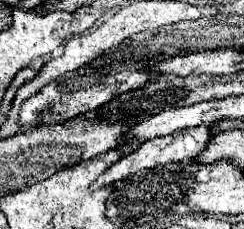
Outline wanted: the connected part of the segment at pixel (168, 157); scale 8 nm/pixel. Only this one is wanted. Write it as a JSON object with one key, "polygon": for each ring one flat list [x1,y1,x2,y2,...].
{"polygon":[[198,126,198,128,178,130,176,134,170,134,170,136,166,136,166,138,148,140,148,142,144,142,140,148,136,148,134,152,126,154,124,158,120,158,116,164,112,164,112,166,104,172,104,176,98,178,98,180,92,184,92,188,98,190,98,188,106,186,106,184,110,186,110,184,114,184,114,182,118,182,118,180,128,178,130,174,134,174,134,172,138,172,138,170,144,170,144,168,156,168,156,166,164,166,164,164,170,164,170,162,182,162,182,160,186,160,186,158,196,158,196,154,200,154,200,152,204,150,204,146,206,146,206,142,210,140,210,136,212,136,210,126]]}

